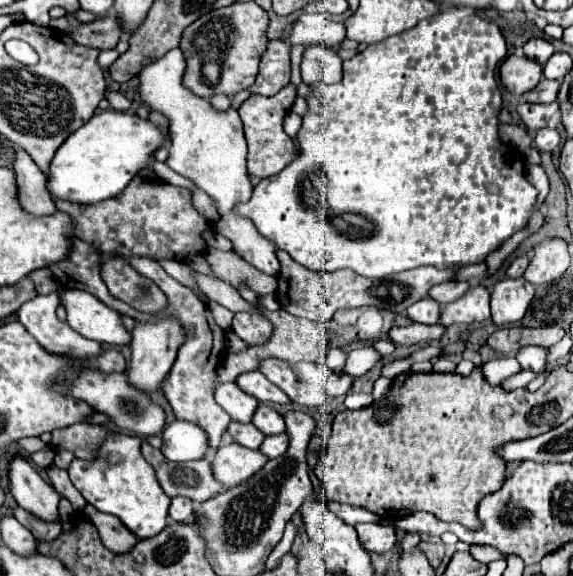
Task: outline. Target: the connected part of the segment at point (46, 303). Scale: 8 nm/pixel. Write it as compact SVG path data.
M50 292L46 296L36 296L34 300L26 302L20 310L18 310L18 320L24 324L24 328L38 340L40 346L44 346L46 352L56 354L56 356L66 356L66 358L74 358L74 360L88 360L88 358L96 358L102 354L102 346L98 342L86 340L80 334L76 334L68 322L58 320L56 316L56 308L58 308L60 300L56 292Z

